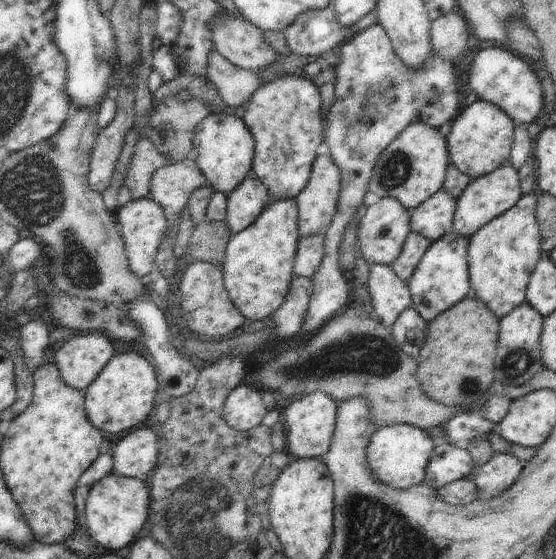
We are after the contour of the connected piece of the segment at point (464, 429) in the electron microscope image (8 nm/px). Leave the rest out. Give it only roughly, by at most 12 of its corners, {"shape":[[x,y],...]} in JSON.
{"shape":[[473,411],[447,421],[447,443],[464,445],[497,429]]}

